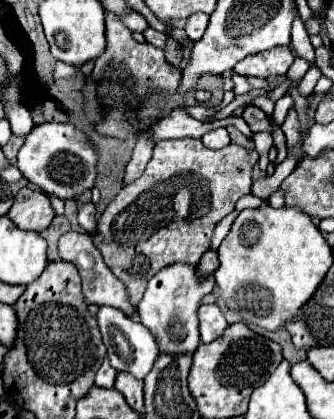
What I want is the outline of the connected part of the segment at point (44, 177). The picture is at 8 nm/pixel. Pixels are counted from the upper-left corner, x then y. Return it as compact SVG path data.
M42 122L34 126L32 132L26 136L22 148L18 150L16 158L16 166L28 182L36 184L42 192L60 200L74 200L84 190L90 190L94 186L98 162L96 150L88 136L70 122Z

